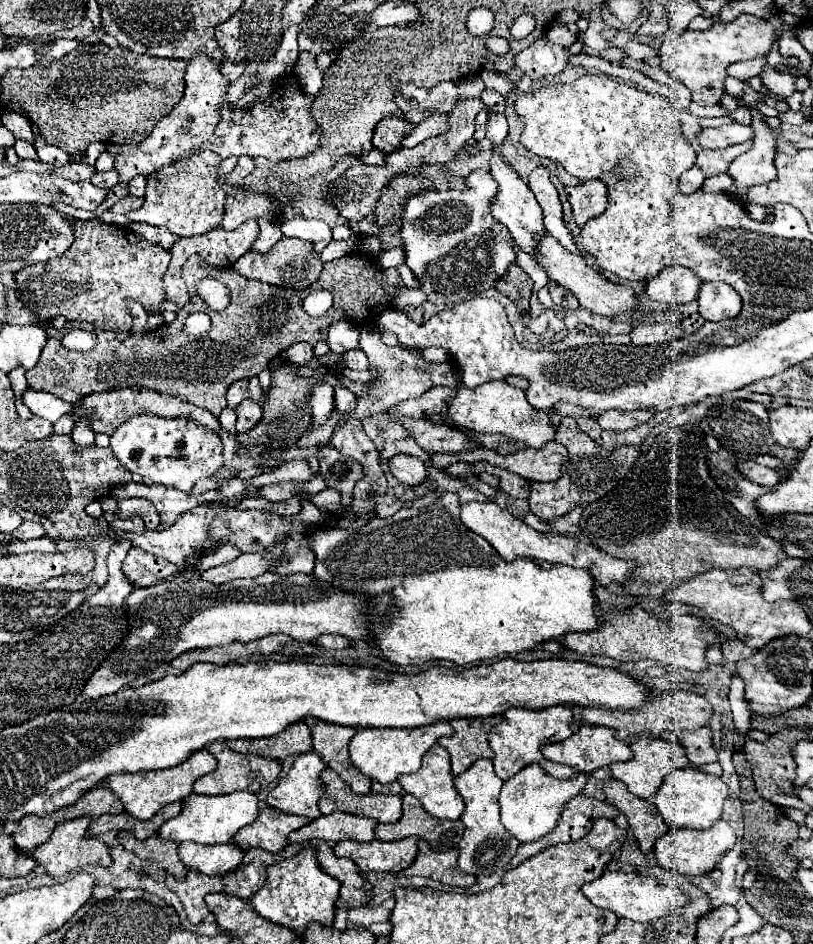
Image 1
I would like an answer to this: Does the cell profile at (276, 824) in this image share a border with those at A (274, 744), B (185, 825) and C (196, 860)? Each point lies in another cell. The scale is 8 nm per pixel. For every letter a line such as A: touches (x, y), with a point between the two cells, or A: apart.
A: apart
B: touches (245, 826)
C: touches (238, 846)

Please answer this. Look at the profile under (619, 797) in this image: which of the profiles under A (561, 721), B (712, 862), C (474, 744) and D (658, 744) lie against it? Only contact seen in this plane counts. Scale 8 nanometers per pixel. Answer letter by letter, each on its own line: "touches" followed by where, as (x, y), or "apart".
A: apart
B: touches (659, 837)
C: apart
D: touches (629, 790)

